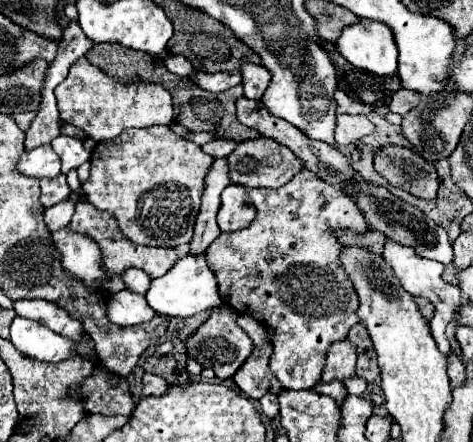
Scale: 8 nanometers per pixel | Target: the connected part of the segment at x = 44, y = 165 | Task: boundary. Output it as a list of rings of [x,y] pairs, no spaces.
[[[39,145],[31,151],[21,153],[17,171],[35,179],[53,179],[61,173],[61,159],[51,149],[51,145]]]

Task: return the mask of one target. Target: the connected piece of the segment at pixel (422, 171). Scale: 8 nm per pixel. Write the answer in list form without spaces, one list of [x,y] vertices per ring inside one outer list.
[[[383,145],[375,151],[375,171],[391,185],[409,191],[421,199],[435,199],[439,177],[433,165],[419,157],[413,149],[399,145]]]

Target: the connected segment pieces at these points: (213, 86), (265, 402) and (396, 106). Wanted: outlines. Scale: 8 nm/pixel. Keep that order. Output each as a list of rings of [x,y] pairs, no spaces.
[[[195,73],[193,79],[207,91],[223,91],[229,87],[235,87],[241,83],[241,75],[229,75],[229,73]]]
[[[265,395],[259,399],[261,407],[263,407],[263,413],[267,417],[275,417],[279,413],[279,401],[277,401],[277,395]]]
[[[399,89],[389,103],[389,111],[391,113],[399,113],[405,115],[409,109],[413,109],[417,103],[421,101],[421,93],[413,93],[409,89]]]

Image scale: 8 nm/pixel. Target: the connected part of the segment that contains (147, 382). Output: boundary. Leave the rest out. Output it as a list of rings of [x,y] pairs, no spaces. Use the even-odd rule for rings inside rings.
[[[145,373],[143,375],[143,389],[141,389],[141,399],[143,397],[159,397],[163,393],[167,393],[169,389],[169,383],[163,379],[163,377],[157,377],[157,375],[151,375],[151,373]]]

